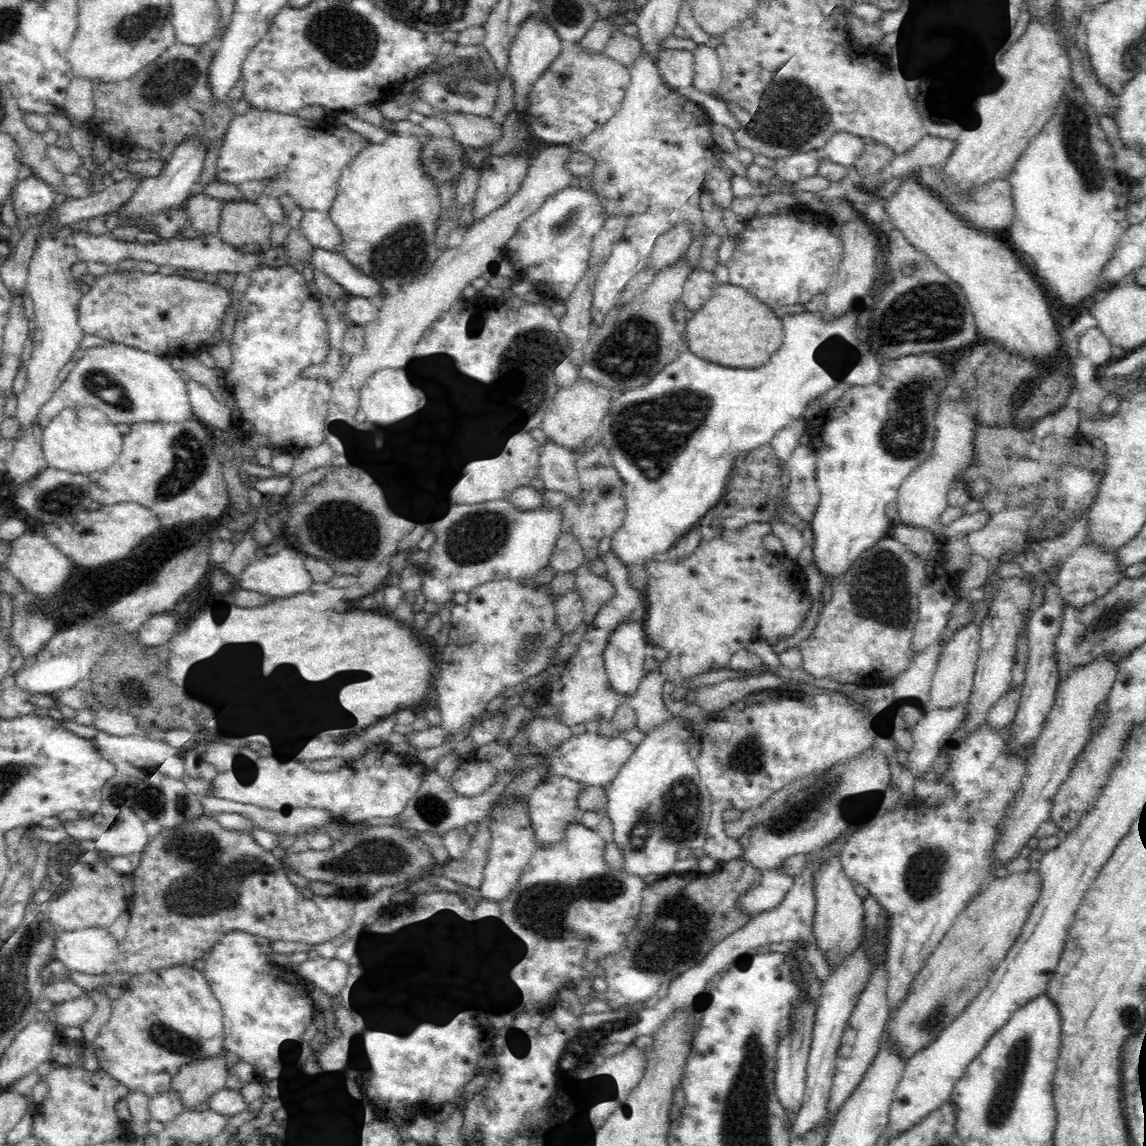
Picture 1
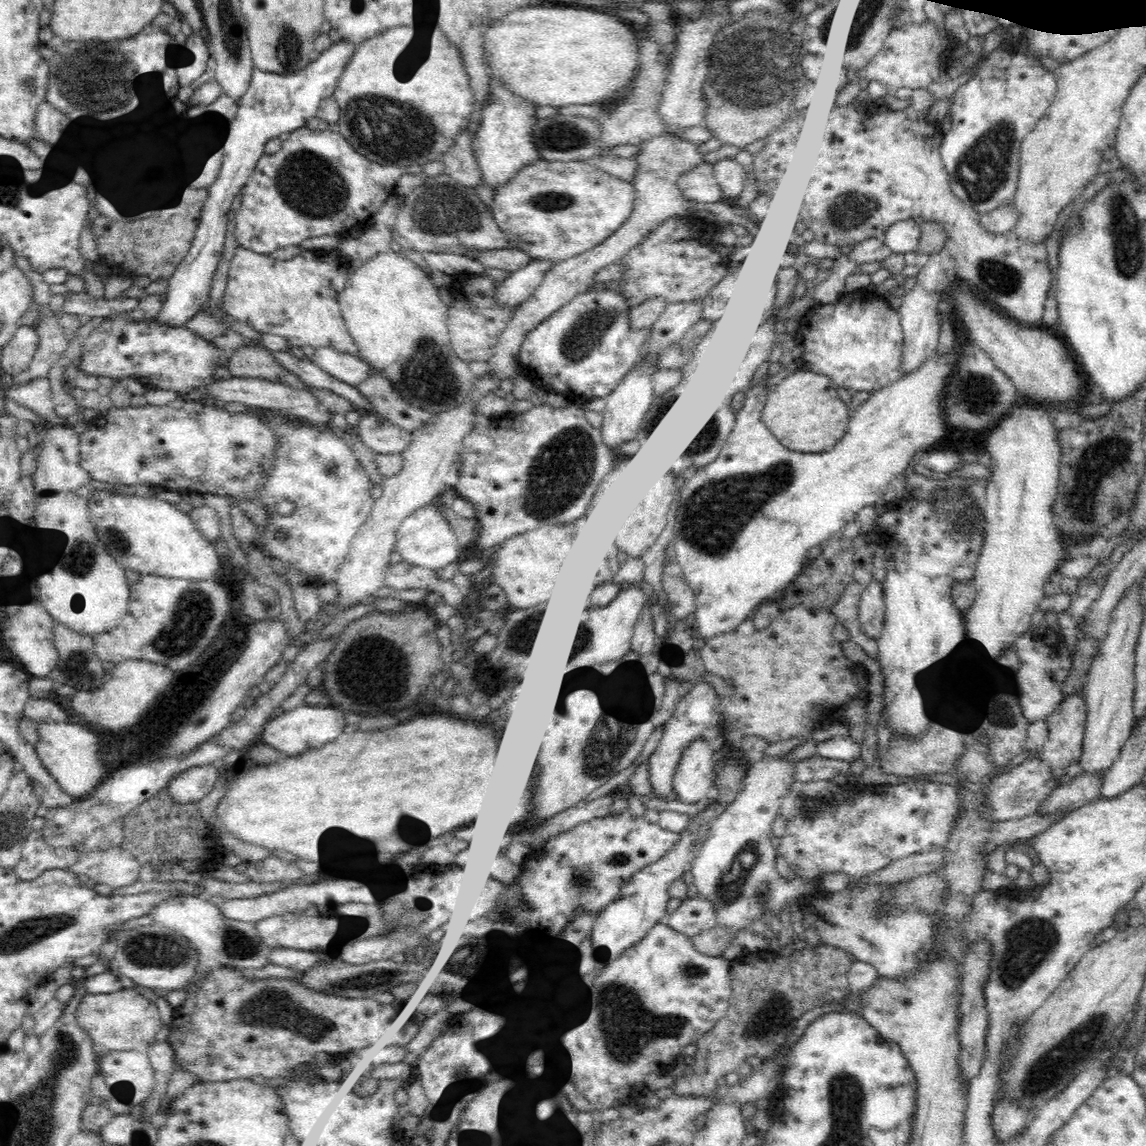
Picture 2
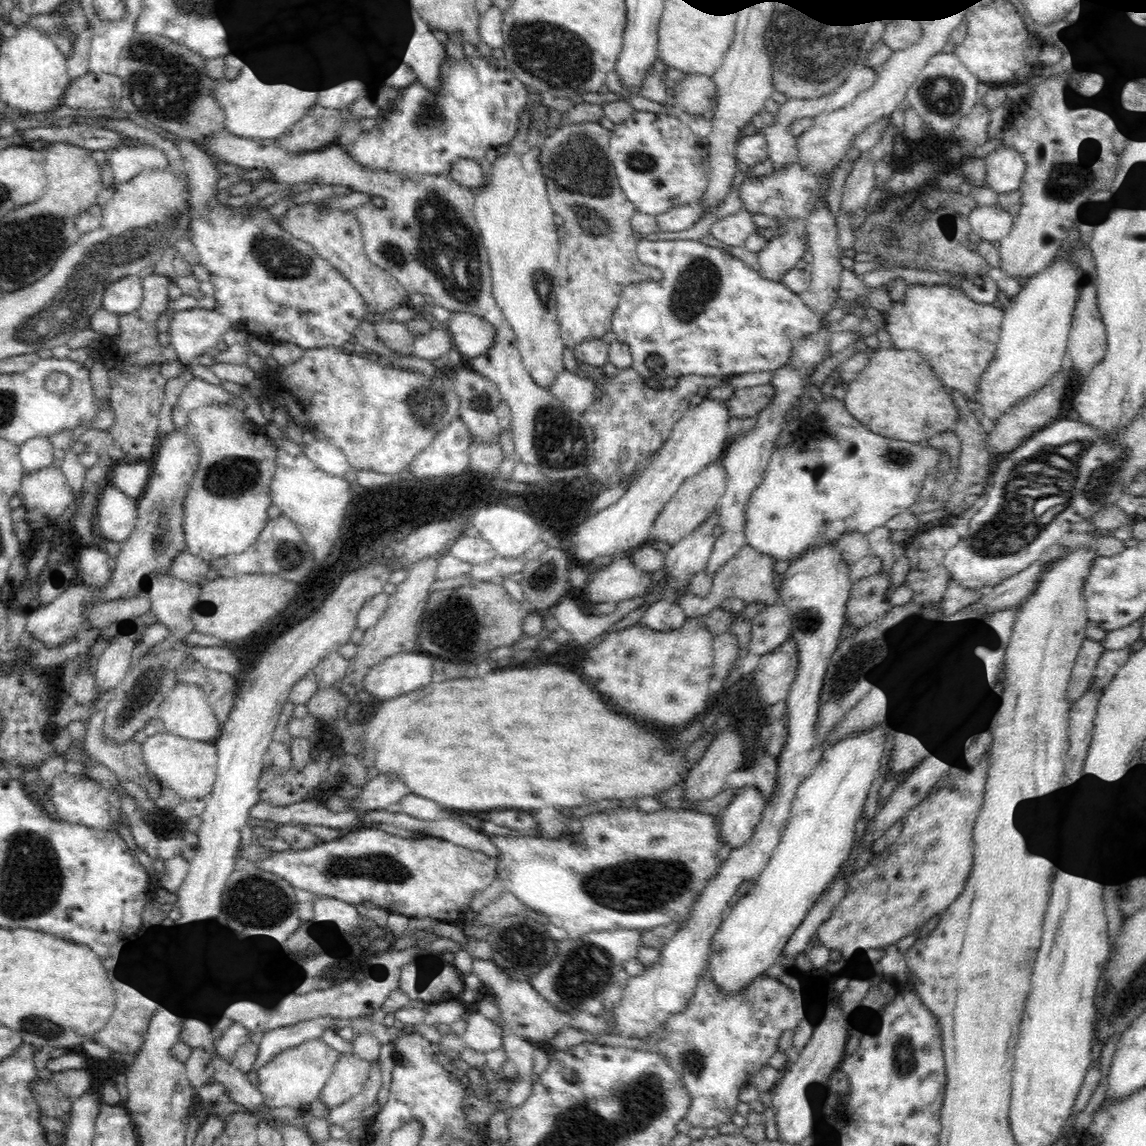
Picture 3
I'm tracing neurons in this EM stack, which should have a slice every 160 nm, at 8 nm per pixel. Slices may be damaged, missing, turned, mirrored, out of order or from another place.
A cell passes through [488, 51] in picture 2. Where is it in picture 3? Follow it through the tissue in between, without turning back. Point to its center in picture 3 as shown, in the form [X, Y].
[699, 17]

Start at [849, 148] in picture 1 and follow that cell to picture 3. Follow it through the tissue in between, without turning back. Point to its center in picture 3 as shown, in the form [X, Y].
[990, 223]

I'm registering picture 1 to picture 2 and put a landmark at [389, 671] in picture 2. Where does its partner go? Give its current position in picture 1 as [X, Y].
[367, 531]

